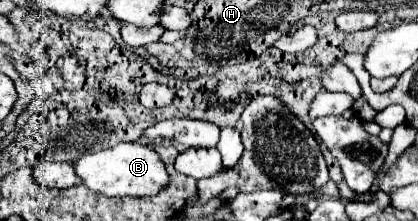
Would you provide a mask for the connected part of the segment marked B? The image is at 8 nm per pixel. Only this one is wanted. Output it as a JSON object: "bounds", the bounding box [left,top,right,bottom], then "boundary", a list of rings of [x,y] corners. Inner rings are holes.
{"bounds":[76,143,170,197],"boundary":[[[118,143],[112,149],[88,153],[76,161],[76,173],[92,191],[102,195],[128,195],[128,197],[152,197],[164,191],[170,183],[170,175],[164,167],[162,157],[148,145],[142,143]]]}

